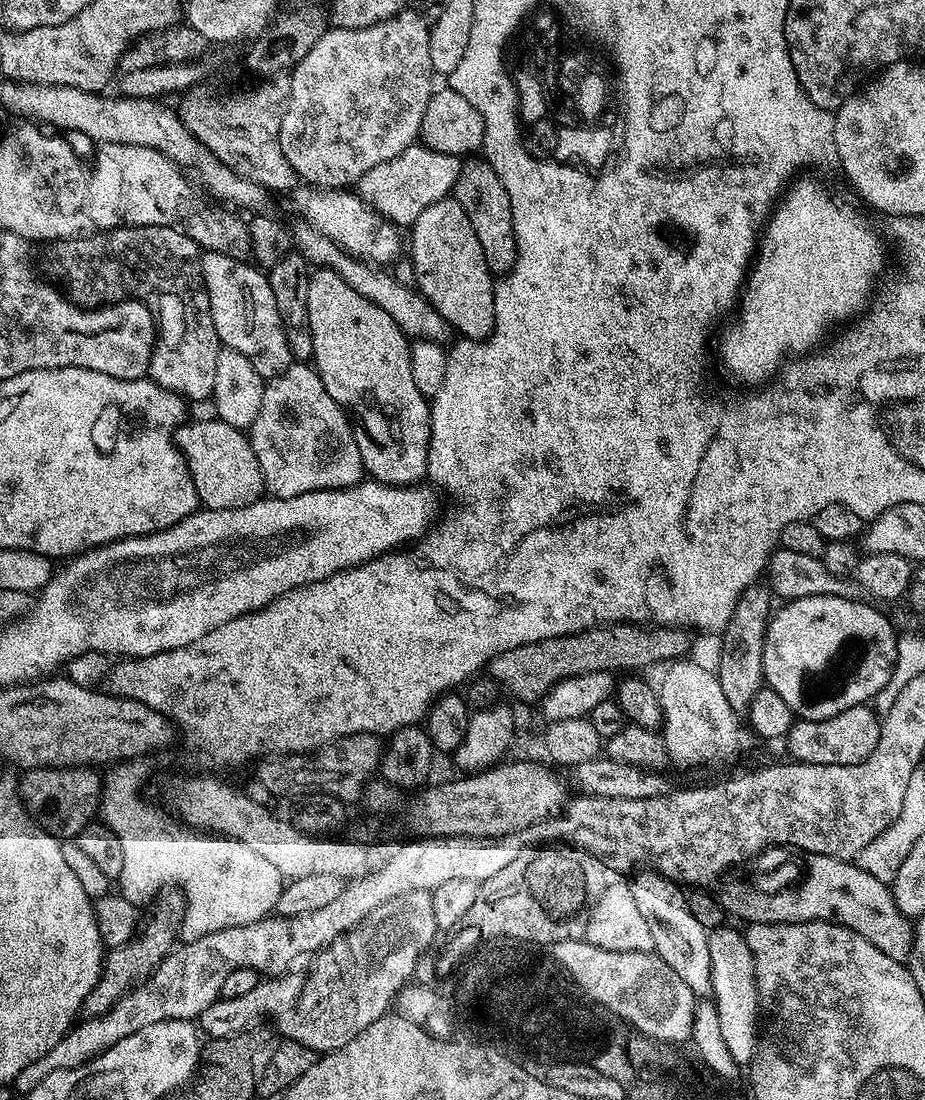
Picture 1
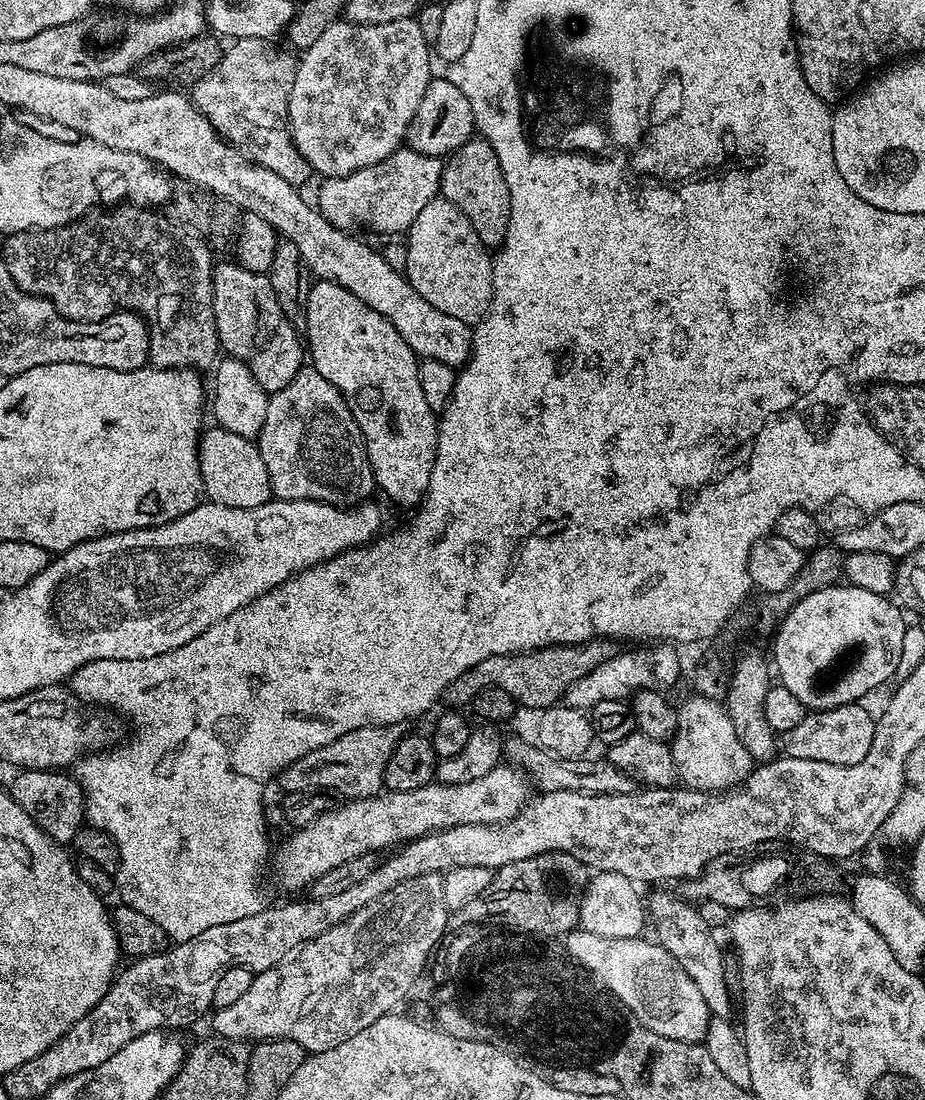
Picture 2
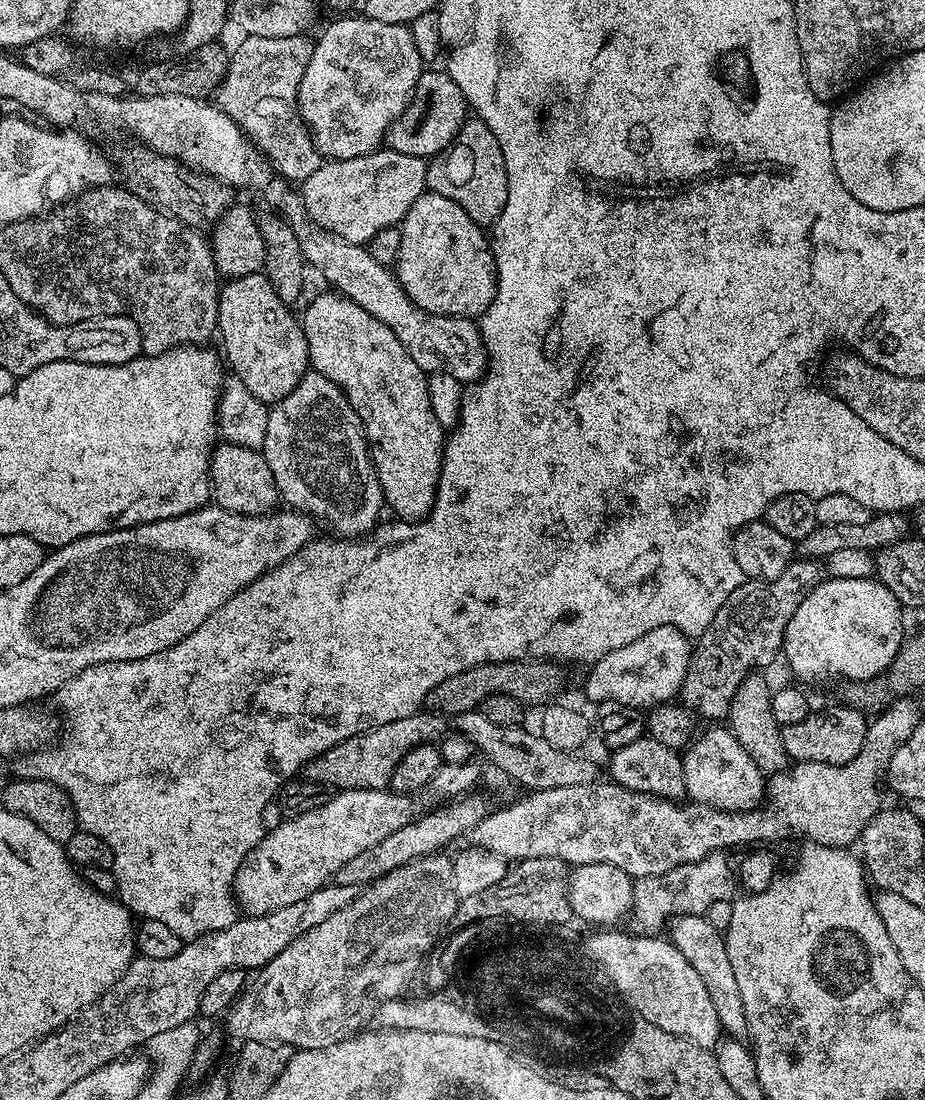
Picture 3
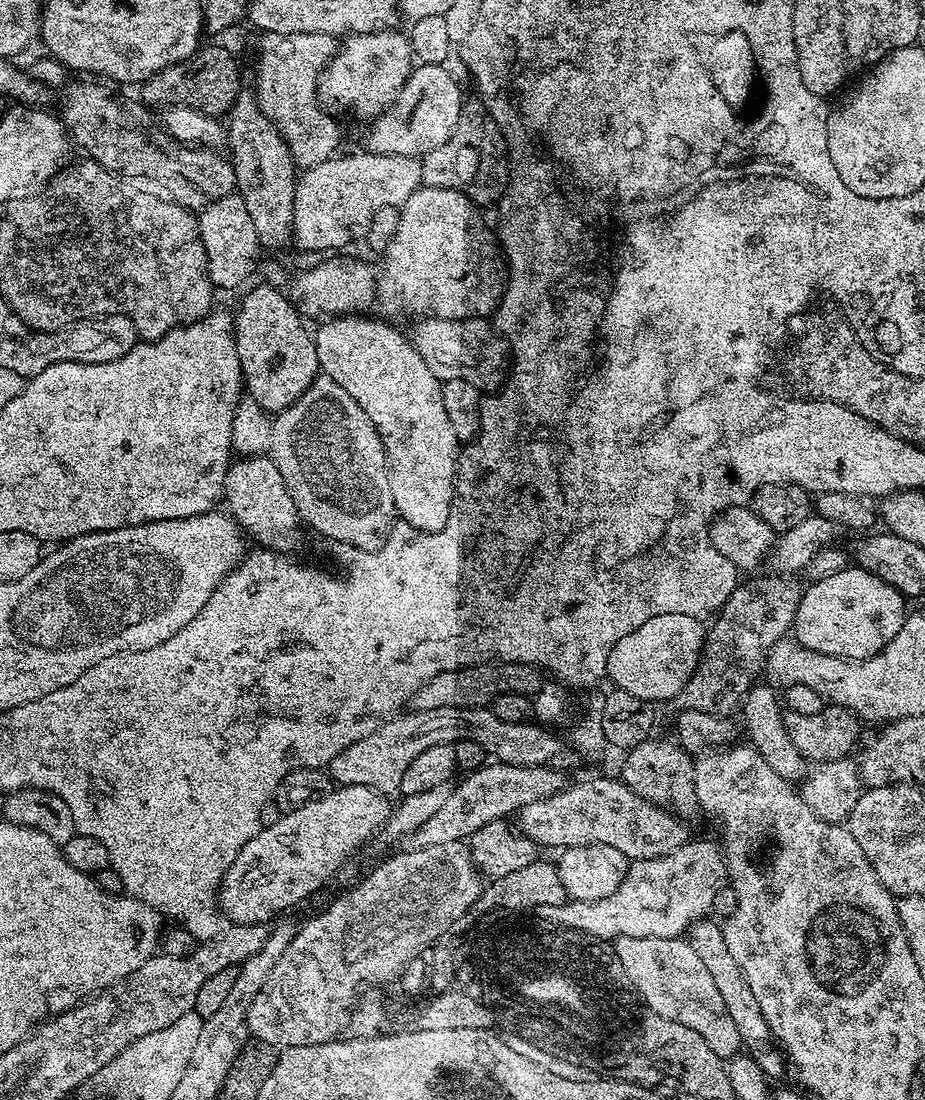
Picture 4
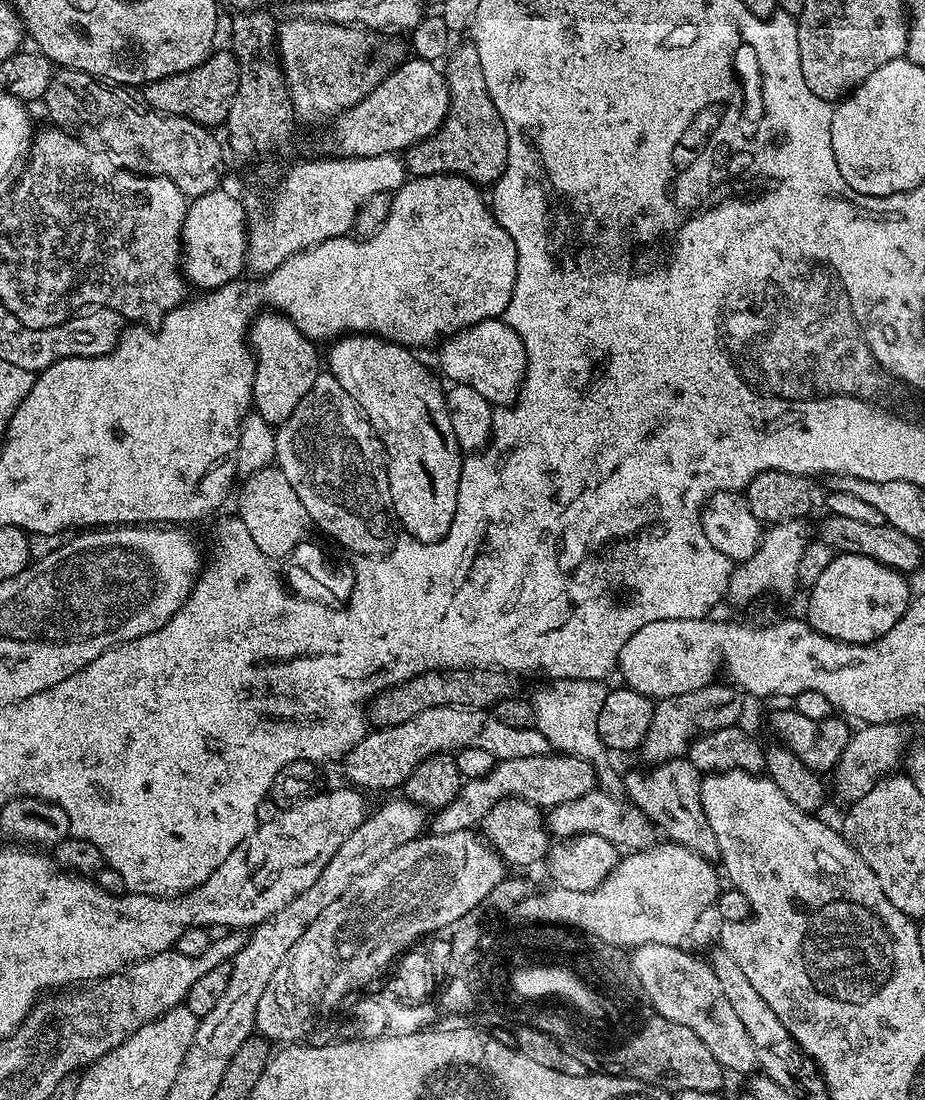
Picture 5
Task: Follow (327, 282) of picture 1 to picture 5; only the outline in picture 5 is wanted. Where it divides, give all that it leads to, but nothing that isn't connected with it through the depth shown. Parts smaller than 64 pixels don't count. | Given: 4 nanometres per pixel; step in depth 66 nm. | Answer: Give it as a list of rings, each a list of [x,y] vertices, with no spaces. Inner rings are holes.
[[[349,334],[331,341],[332,348],[326,352],[326,368],[332,377],[354,398],[354,402],[364,412],[370,426],[380,437],[380,447],[384,449],[390,482],[392,510],[399,527],[405,533],[418,538],[424,544],[435,544],[450,530],[458,502],[458,478],[462,453],[458,438],[454,438],[454,426],[450,426],[450,414],[445,389],[440,389],[436,381],[437,373],[427,368],[419,360],[417,353],[403,344],[392,340],[363,334]]]

